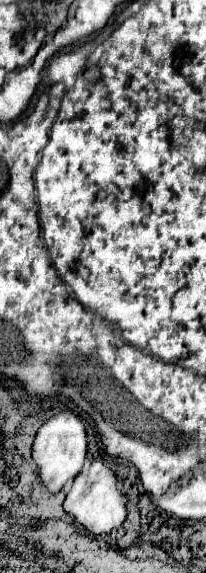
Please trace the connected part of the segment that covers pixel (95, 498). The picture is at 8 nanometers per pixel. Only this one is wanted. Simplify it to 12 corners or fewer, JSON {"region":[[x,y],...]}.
{"region":[[104,458],[72,480],[64,510],[90,534],[126,518],[128,498]]}

